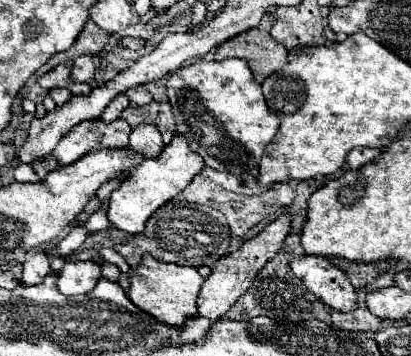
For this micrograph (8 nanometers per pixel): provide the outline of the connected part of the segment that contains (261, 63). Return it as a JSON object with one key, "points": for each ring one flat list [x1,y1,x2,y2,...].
{"points":[[262,19,262,23,252,31,246,31,222,43,214,53,216,61,222,61,226,57,240,57,250,65,254,79,262,83,266,77,280,71,288,61,288,49,272,39,270,27,272,19]]}

